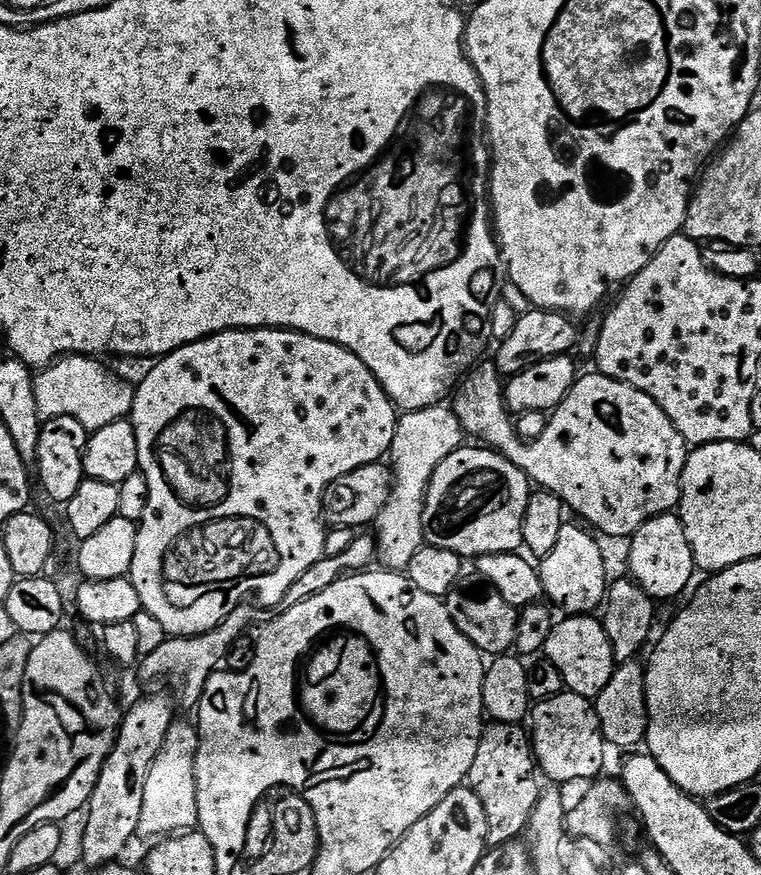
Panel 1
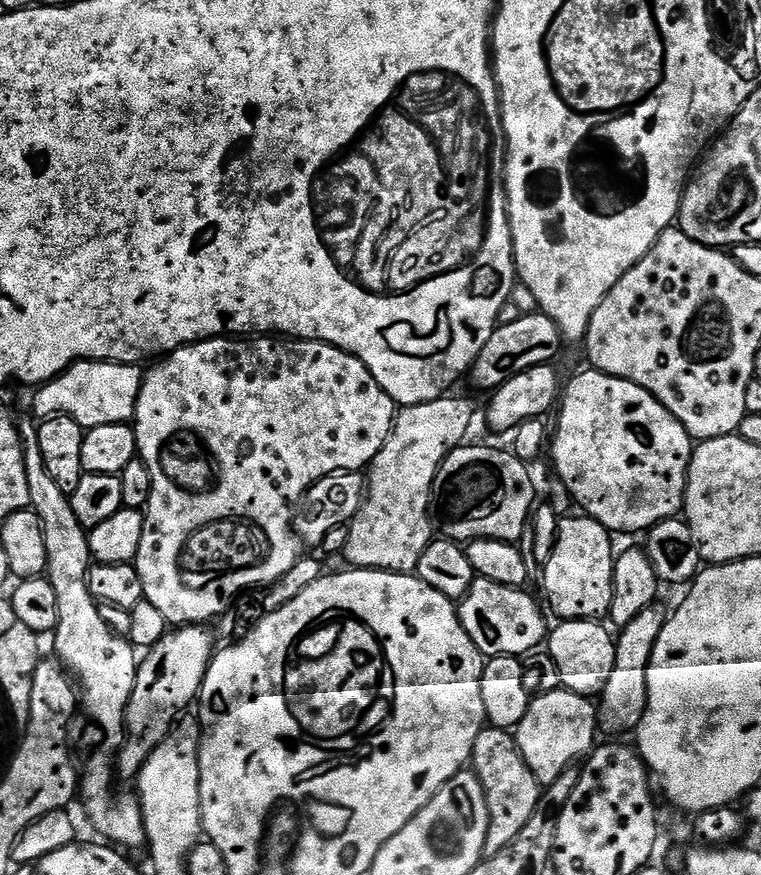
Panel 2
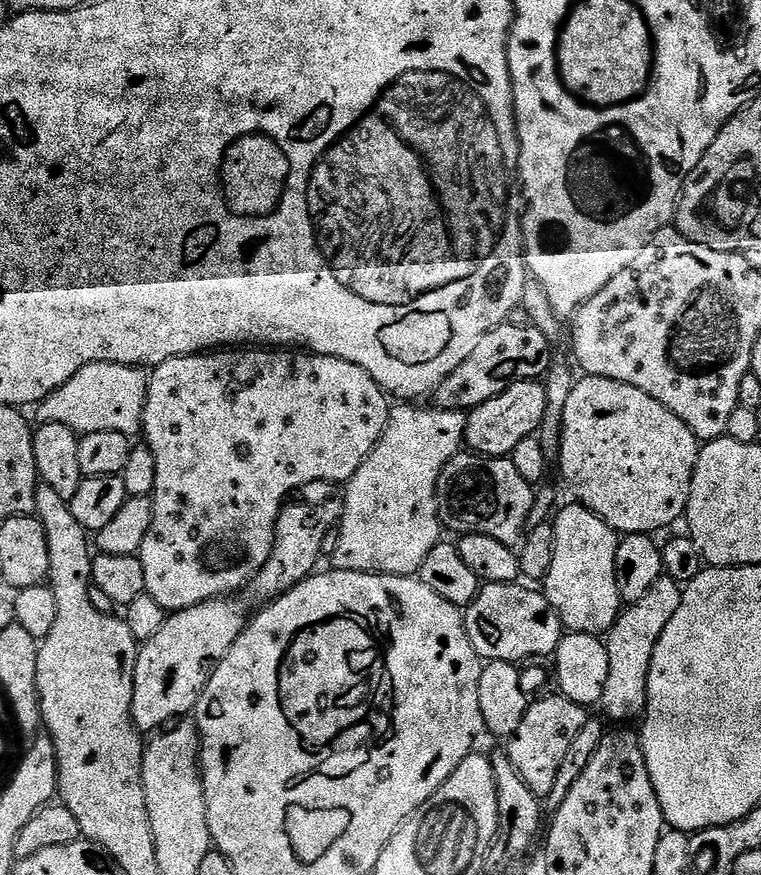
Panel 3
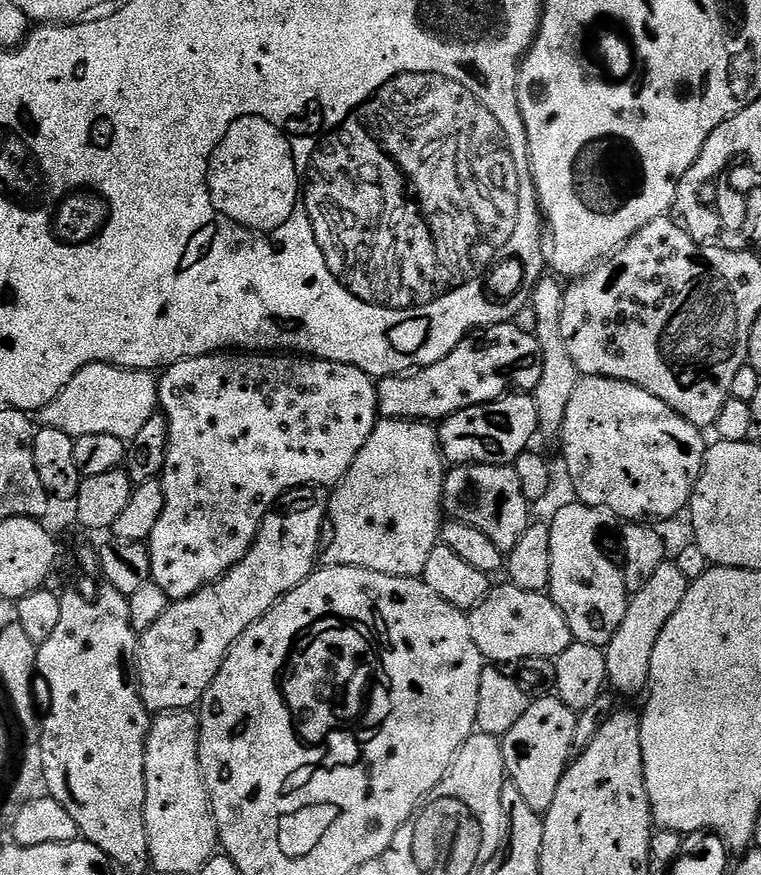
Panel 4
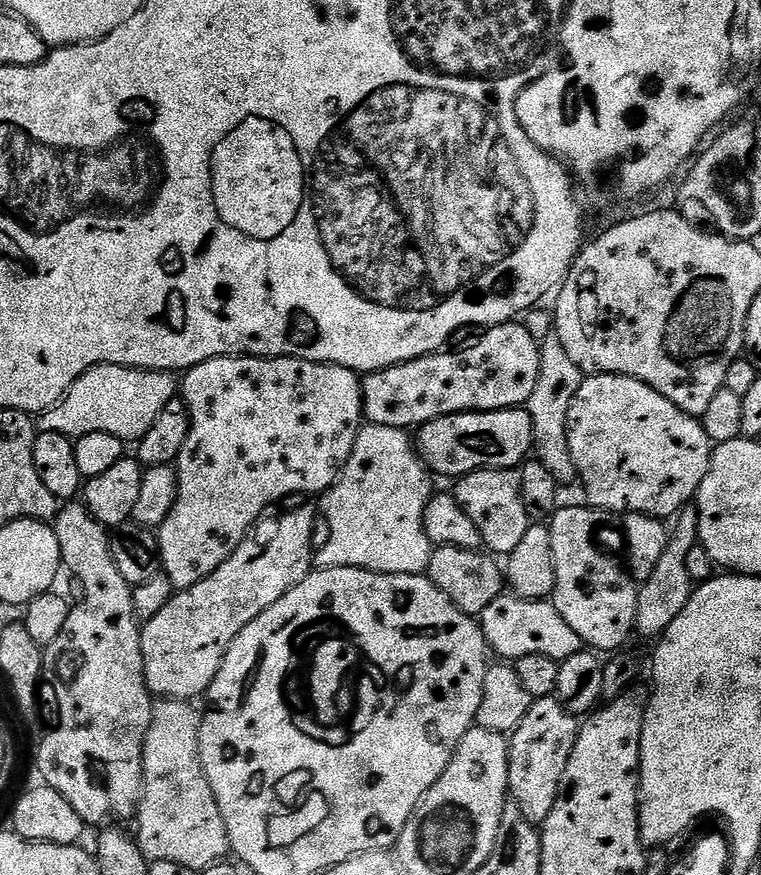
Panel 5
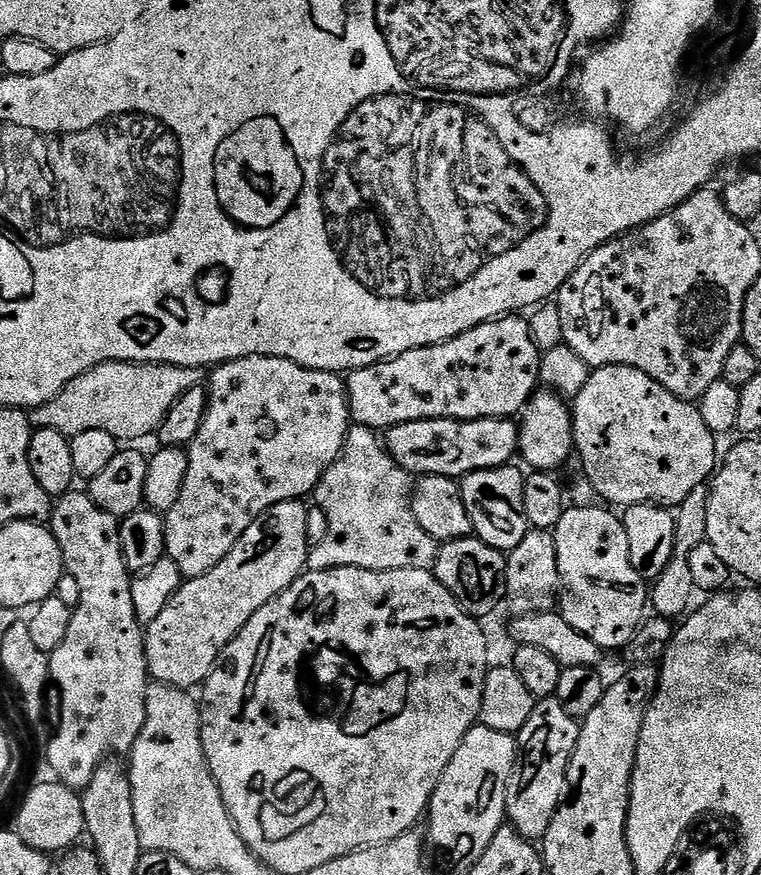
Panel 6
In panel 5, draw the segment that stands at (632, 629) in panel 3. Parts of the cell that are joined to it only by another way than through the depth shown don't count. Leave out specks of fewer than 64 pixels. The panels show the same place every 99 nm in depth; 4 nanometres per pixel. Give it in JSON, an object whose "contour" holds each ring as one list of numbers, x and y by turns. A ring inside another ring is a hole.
{"contour":[[689,506,683,509,675,517,674,523,671,525,670,535,666,542,666,551,663,552,662,559,658,561,658,566,654,566,654,574,650,574,650,578,639,585,635,631,641,632,644,636,653,636,653,638,663,636,670,622,674,622,674,618,678,618,678,614,686,610,686,602,690,602,694,591,690,570,686,570,686,558,690,550,697,548,700,538,700,523,695,507]]}

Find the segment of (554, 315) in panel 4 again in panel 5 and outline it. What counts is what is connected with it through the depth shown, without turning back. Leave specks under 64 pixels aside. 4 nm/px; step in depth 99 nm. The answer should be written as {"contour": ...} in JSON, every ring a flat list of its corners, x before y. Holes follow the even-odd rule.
{"contour":[[556,333,548,335,540,345,538,381,535,382,534,391,526,405,531,416,534,454,560,486,573,484,578,477,573,464,573,454,570,453,568,422,570,406,573,404,574,395,581,388,584,373,570,358,570,354,567,354]]}

